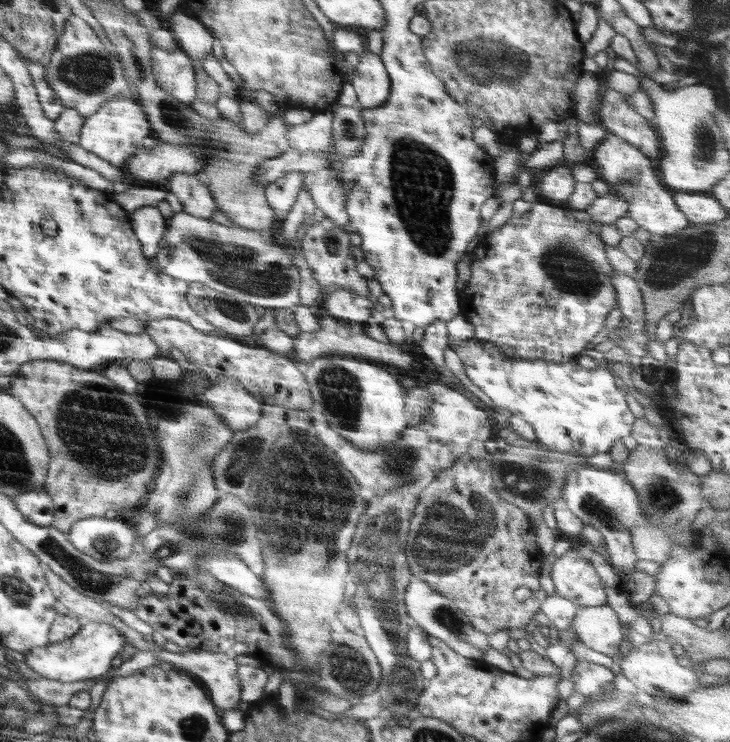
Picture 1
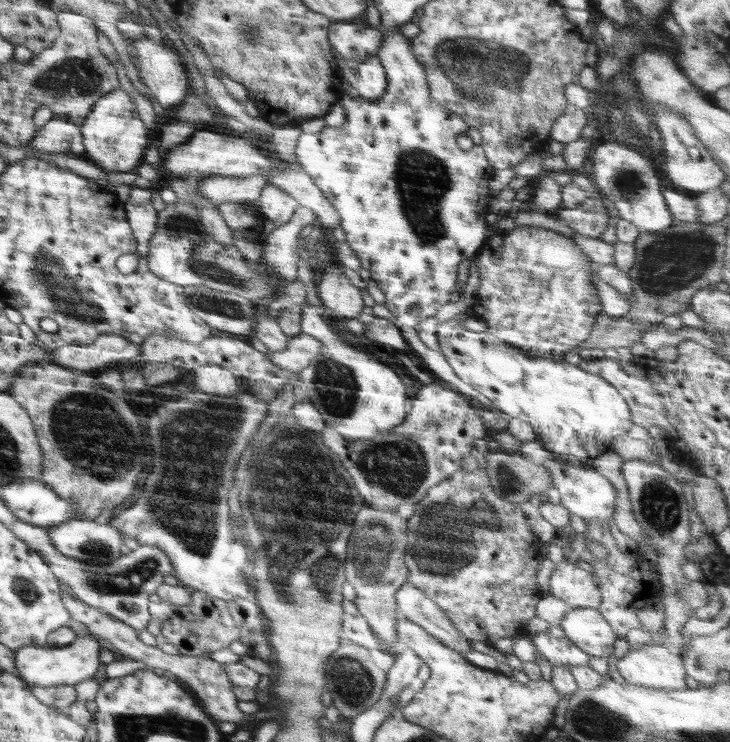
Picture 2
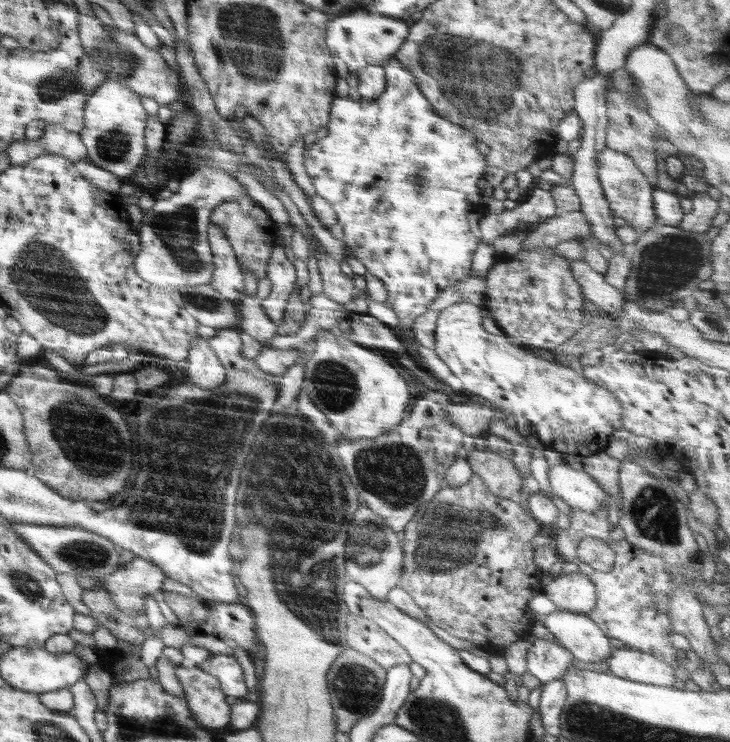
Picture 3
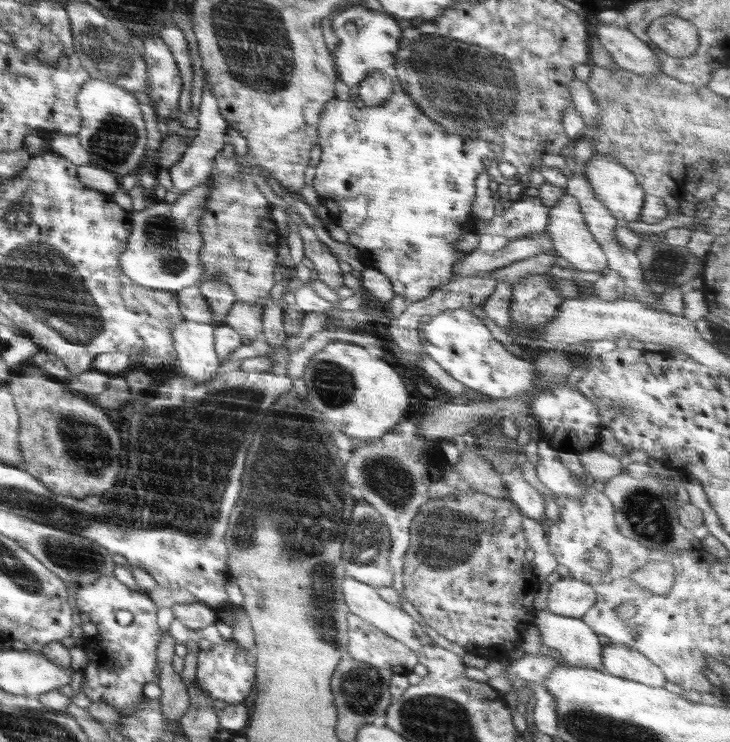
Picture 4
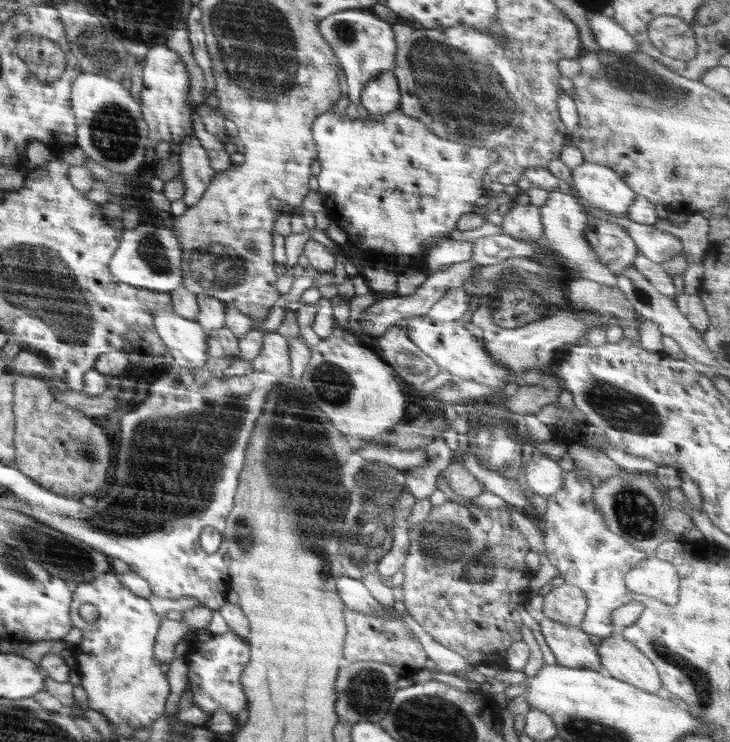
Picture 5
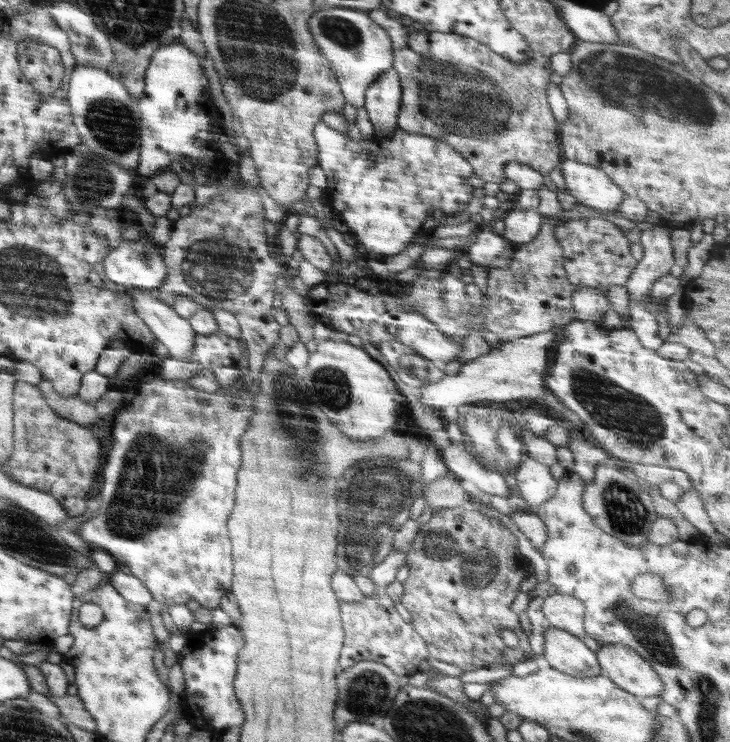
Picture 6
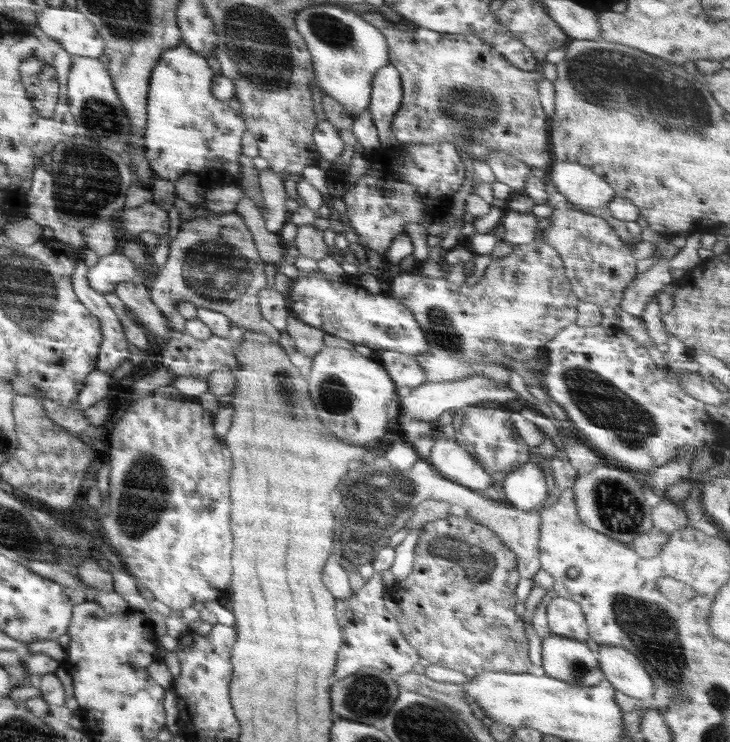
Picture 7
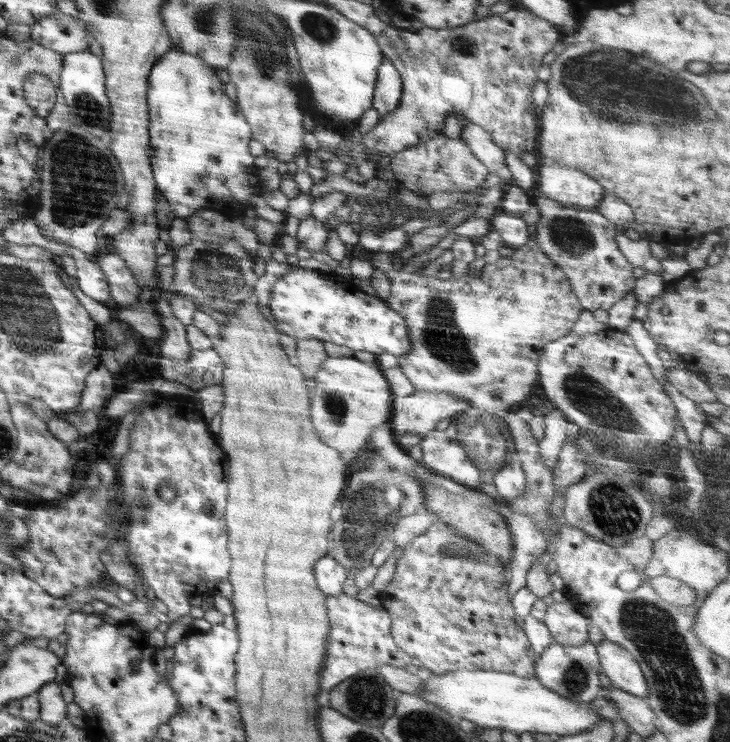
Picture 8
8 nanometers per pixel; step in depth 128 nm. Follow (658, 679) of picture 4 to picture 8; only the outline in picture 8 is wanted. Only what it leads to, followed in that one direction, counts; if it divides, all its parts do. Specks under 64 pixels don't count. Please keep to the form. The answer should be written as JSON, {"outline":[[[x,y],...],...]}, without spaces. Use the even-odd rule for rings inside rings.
{"outline":[[[605,639],[596,646],[596,649],[601,672],[606,674],[613,686],[628,694],[647,698],[648,683],[640,665],[628,650]]]}

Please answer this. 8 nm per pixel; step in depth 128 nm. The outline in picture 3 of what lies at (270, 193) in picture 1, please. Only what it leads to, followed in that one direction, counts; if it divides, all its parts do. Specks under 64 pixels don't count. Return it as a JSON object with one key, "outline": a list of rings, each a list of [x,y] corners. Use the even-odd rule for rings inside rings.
{"outline":[[[234,172],[231,173],[231,176],[238,179],[242,185],[246,185],[248,196],[256,200],[264,208],[273,222],[278,224],[278,227],[290,224],[290,215],[288,215],[284,203],[270,189],[266,189],[260,181],[254,177],[248,177],[246,174]]]}

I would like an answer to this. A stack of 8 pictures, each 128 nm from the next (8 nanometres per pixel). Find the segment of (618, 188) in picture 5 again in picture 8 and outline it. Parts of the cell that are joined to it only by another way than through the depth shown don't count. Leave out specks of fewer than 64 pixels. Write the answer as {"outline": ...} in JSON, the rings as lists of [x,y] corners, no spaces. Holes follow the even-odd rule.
{"outline":[[[543,161],[535,171],[534,197],[542,194],[567,207],[594,210],[604,198],[605,188],[578,168]]]}

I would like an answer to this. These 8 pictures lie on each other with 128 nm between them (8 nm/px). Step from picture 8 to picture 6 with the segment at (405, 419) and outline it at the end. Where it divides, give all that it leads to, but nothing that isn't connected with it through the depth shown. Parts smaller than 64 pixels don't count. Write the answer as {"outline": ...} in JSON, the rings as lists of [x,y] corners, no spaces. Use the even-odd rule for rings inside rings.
{"outline":[[[554,327],[548,331],[536,333],[528,338],[508,339],[500,343],[500,347],[490,349],[486,355],[462,365],[460,372],[444,375],[438,382],[421,387],[420,401],[424,406],[446,408],[454,404],[472,404],[482,402],[484,398],[490,402],[516,402],[520,398],[544,401],[544,378],[548,366],[548,350],[554,348],[562,338],[563,328]],[[542,398],[542,399],[540,399]]]}

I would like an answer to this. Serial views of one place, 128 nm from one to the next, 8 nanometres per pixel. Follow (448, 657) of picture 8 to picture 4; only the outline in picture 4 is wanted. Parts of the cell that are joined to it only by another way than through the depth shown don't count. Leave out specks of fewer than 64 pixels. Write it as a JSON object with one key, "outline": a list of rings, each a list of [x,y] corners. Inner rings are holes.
{"outline":[[[469,489],[456,497],[446,495],[422,504],[409,529],[412,534],[401,574],[408,602],[420,612],[424,624],[463,647],[467,653],[487,660],[509,660],[509,653],[521,645],[522,632],[533,624],[537,612],[533,605],[534,597],[542,582],[536,577],[532,562],[525,556],[528,545],[524,518],[510,499]]]}

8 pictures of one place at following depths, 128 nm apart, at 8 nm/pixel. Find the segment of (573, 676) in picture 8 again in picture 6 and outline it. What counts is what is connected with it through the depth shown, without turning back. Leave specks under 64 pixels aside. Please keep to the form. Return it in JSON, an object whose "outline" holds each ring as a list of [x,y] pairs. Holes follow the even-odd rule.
{"outline":[[[551,626],[544,631],[544,639],[543,655],[550,667],[576,677],[602,674],[597,654],[584,644],[581,637]]]}

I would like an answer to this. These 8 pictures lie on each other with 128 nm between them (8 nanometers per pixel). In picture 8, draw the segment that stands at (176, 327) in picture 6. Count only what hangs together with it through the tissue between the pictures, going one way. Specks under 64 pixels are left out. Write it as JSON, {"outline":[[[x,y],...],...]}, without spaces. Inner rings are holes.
{"outline":[[[100,252],[94,256],[94,261],[100,265],[100,269],[108,281],[110,298],[113,298],[122,307],[139,302],[138,296],[140,296],[141,288],[120,255]]]}

